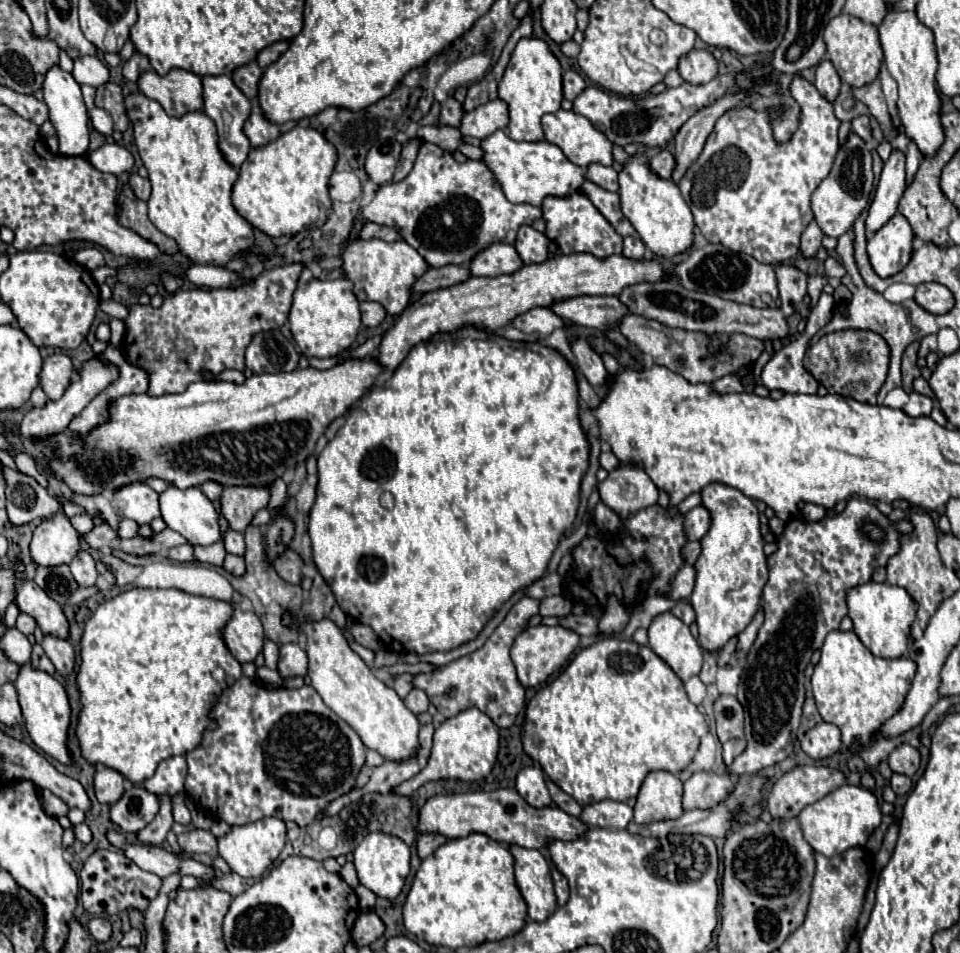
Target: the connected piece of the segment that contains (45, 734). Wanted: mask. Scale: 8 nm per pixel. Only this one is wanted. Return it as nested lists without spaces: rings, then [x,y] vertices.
[[[22,665],[20,675],[14,683],[22,707],[22,715],[26,721],[26,729],[34,745],[50,755],[52,759],[60,761],[62,765],[72,765],[72,755],[68,751],[68,727],[70,727],[70,703],[68,695],[62,687],[60,681],[56,681],[52,675],[32,667],[32,665]]]

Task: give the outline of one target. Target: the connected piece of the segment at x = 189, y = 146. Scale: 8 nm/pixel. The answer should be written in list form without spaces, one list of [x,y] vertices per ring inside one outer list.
[[[142,93],[126,95],[124,107],[134,125],[134,141],[152,183],[152,195],[148,199],[150,221],[162,233],[176,239],[190,263],[224,265],[238,251],[250,249],[254,241],[252,225],[230,203],[238,171],[224,159],[218,147],[214,121],[202,111],[170,117],[160,103]]]

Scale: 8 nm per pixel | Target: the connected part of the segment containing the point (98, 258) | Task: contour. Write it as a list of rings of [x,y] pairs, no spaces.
[[[86,247],[86,249],[76,251],[76,253],[74,253],[74,259],[76,259],[82,267],[86,267],[88,271],[94,271],[94,269],[98,269],[98,267],[104,265],[104,257],[102,257],[102,253],[100,253],[96,247]]]

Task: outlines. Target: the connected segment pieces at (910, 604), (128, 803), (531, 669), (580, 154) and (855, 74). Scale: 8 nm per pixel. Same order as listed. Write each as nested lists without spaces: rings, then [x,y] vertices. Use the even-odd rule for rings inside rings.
[[[866,583],[860,587],[850,589],[848,593],[848,609],[850,619],[854,621],[854,631],[860,641],[878,657],[884,659],[898,659],[908,653],[908,637],[910,627],[916,615],[916,603],[910,599],[908,591],[890,583]]]
[[[128,787],[118,803],[112,805],[110,817],[124,833],[138,833],[158,813],[158,797],[144,787]]]
[[[536,625],[536,627],[528,627],[526,631],[522,631],[514,645],[512,645],[512,661],[516,665],[516,673],[518,679],[524,687],[534,687],[544,683],[552,673],[560,671],[562,665],[568,661],[568,657],[576,651],[576,647],[580,645],[580,635],[562,627],[562,625]]]
[[[556,111],[556,113],[548,113],[542,117],[542,127],[544,127],[544,135],[548,143],[558,145],[564,155],[580,165],[580,167],[588,167],[590,163],[600,163],[600,165],[614,165],[614,157],[612,157],[612,143],[606,139],[604,133],[600,133],[586,117],[574,113],[574,111]]]
[[[842,13],[834,17],[824,29],[824,41],[826,41],[826,53],[828,53],[826,57],[834,63],[844,83],[848,83],[850,87],[864,87],[878,77],[884,55],[882,55],[882,47],[878,39],[878,29],[874,25],[868,25],[860,21],[858,17]]]

